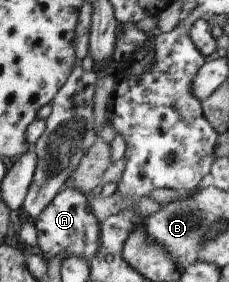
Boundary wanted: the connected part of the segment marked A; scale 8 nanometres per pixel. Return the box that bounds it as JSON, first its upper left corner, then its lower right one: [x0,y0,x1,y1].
[37,185,101,263]

